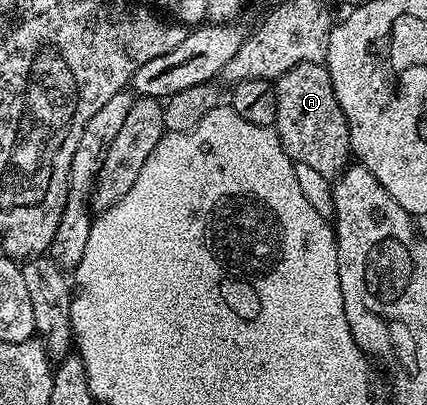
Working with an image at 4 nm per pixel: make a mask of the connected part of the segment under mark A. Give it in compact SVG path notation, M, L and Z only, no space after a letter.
M320 61L298 63L275 78L276 124L278 139L295 164L306 164L326 178L335 179L350 164L350 135L342 107L334 95L327 68Z

